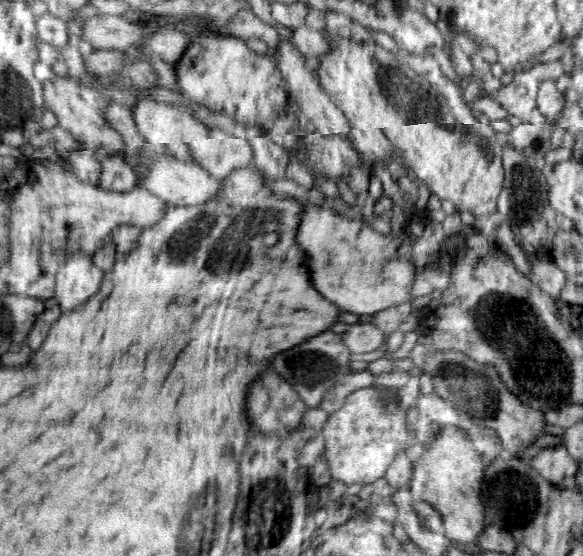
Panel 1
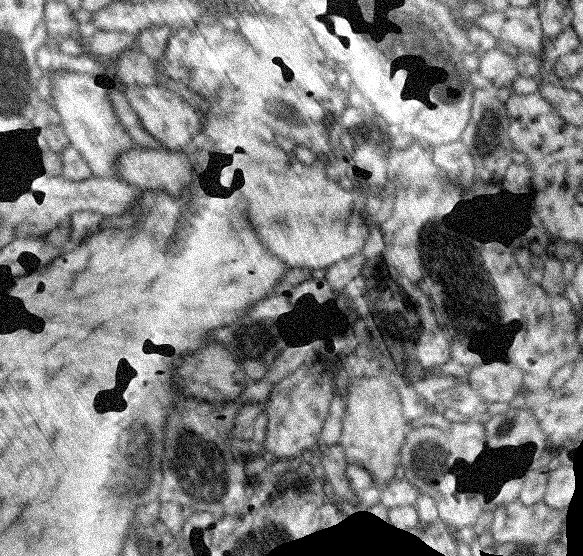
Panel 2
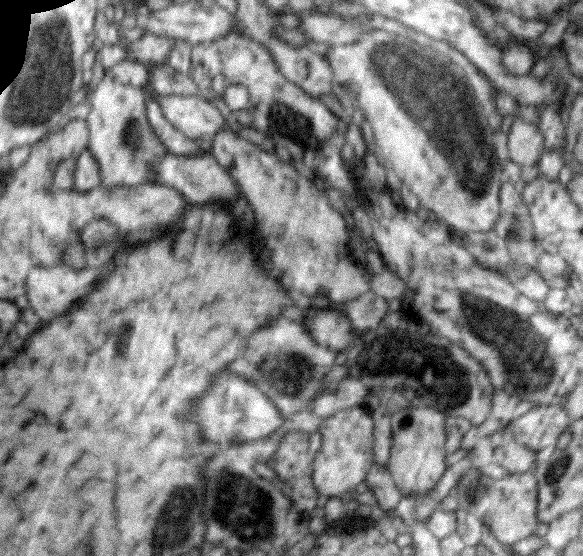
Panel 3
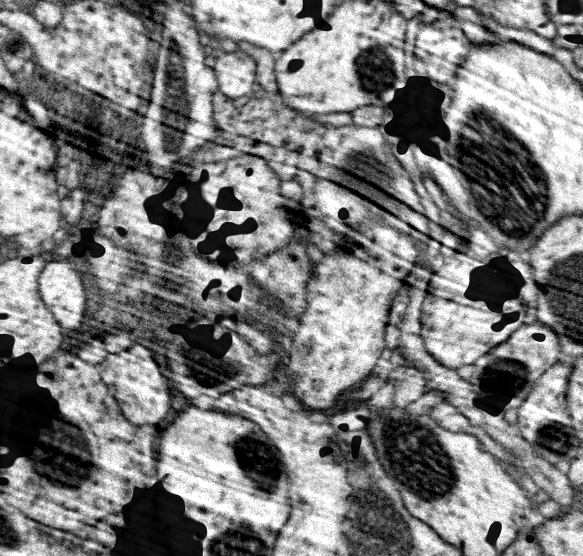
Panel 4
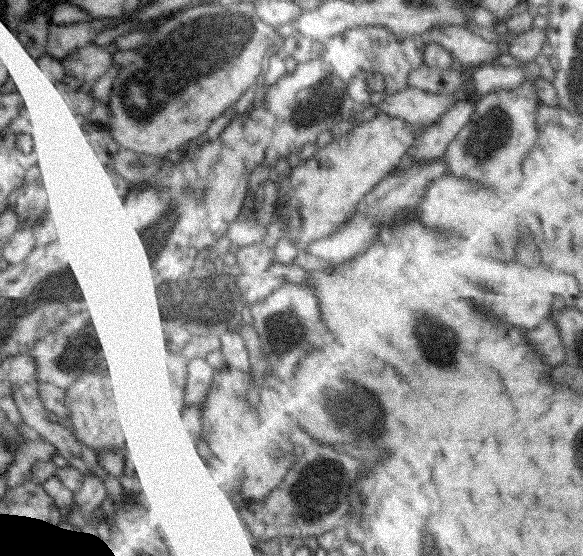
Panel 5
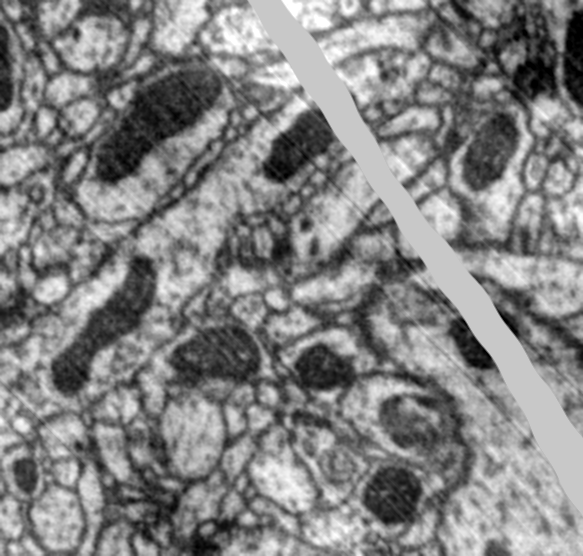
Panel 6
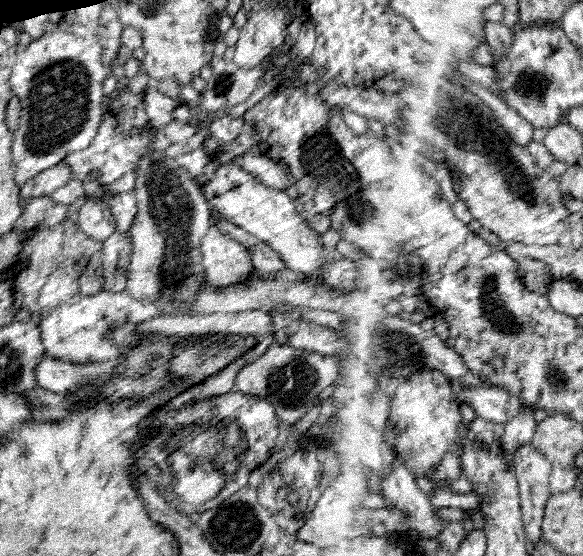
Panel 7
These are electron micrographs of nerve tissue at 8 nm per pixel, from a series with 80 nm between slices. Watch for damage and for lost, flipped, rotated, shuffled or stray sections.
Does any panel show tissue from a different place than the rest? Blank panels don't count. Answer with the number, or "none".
4

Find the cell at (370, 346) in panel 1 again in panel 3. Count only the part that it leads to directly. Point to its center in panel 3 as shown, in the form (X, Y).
(332, 330)

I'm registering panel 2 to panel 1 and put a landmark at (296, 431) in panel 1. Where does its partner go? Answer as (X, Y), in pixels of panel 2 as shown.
(241, 404)

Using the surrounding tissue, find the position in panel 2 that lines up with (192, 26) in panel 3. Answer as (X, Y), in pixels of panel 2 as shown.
(177, 17)

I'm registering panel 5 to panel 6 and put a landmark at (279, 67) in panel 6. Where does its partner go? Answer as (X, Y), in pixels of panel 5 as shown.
(304, 16)

